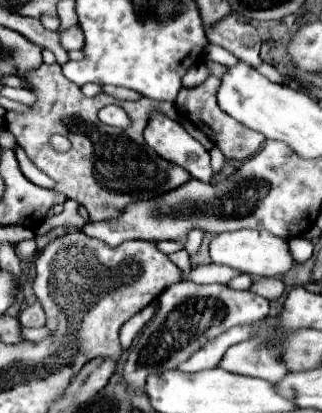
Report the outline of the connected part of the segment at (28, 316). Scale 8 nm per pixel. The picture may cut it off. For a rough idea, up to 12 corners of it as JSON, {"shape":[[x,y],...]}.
{"shape":[[39,303],[23,309],[21,327],[43,327],[47,321]]}

